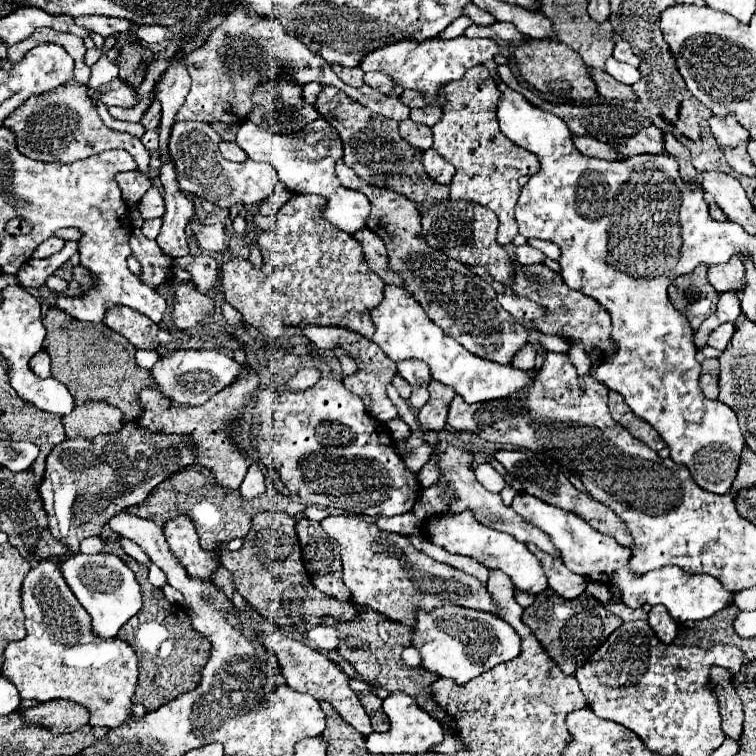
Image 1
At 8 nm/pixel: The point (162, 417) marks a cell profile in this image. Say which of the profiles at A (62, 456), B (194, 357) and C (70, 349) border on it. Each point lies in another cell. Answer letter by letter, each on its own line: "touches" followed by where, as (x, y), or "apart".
A: touches (170, 434)
B: touches (200, 403)
C: touches (139, 402)

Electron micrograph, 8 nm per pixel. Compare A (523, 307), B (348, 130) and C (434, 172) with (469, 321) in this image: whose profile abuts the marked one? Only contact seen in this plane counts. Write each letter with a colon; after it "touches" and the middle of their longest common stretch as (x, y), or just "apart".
A: touches (504, 309)
B: touches (381, 186)
C: apart

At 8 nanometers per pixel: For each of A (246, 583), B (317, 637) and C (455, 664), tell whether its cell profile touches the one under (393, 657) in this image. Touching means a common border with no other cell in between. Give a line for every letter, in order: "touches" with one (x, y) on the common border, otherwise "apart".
A: touches (339, 619)
B: touches (336, 630)
C: touches (414, 666)

